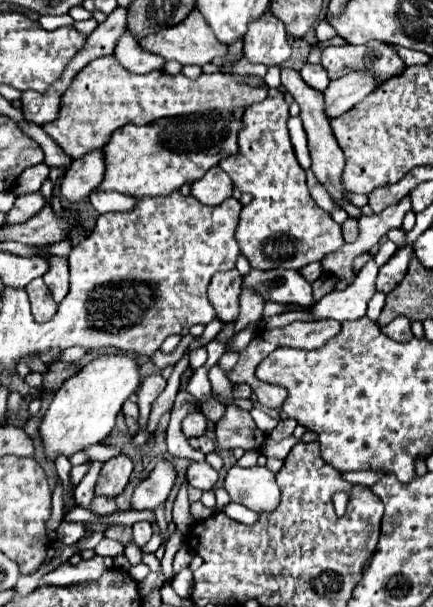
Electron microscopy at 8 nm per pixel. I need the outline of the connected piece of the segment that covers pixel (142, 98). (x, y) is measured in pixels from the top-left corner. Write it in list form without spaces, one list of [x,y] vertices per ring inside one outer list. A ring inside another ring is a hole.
[[[110,54],[110,60],[96,60],[96,62],[90,62],[88,66],[84,66],[82,74],[78,74],[78,78],[74,78],[74,82],[70,84],[70,90],[66,90],[66,94],[62,96],[62,106],[58,110],[58,118],[54,122],[48,122],[46,126],[42,126],[42,130],[74,160],[90,150],[102,148],[106,144],[106,140],[110,138],[110,134],[126,124],[150,124],[150,122],[154,122],[158,118],[166,118],[166,116],[210,112],[210,110],[234,112],[238,108],[248,108],[256,102],[262,102],[266,96],[268,96],[266,86],[246,86],[220,72],[202,74],[196,80],[190,80],[184,74],[170,76],[162,70],[156,70],[150,74],[132,74],[124,66],[120,66],[120,62],[116,60],[114,54]]]

